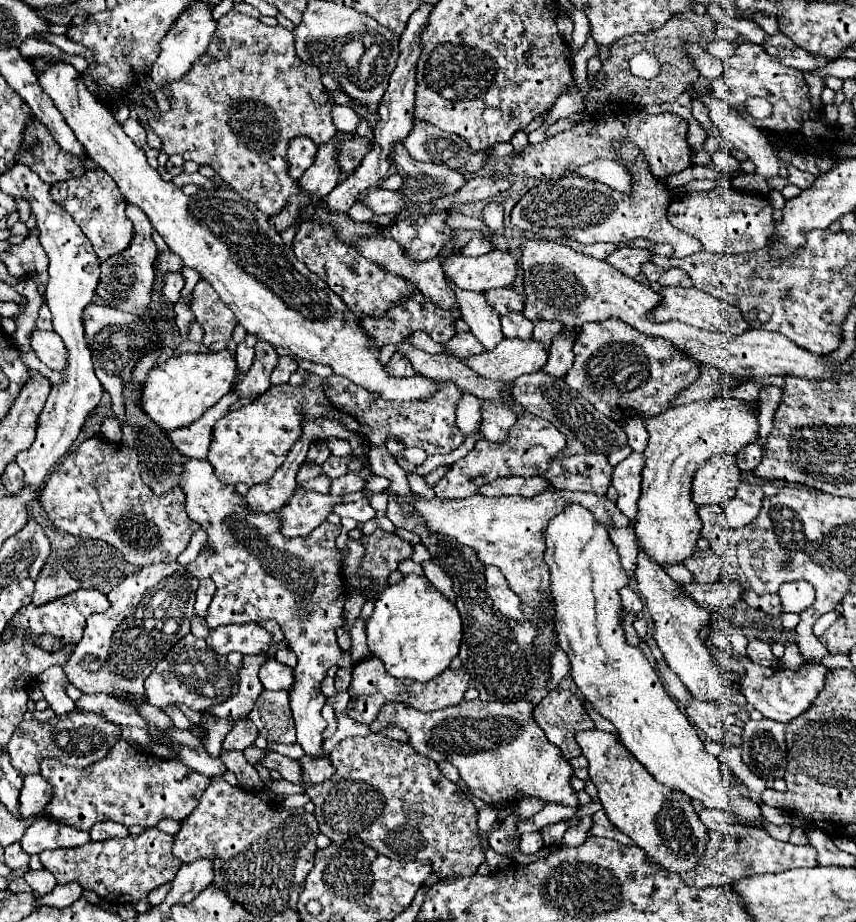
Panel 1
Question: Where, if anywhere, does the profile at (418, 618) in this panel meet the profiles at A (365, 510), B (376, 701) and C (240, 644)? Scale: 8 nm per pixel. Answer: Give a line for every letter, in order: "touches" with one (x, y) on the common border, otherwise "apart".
A: apart
B: touches (404, 679)
C: apart

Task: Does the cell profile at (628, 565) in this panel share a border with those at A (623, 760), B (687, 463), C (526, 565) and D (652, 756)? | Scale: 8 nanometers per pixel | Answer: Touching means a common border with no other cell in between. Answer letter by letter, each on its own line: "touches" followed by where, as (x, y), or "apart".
A: apart
B: touches (635, 538)
C: touches (621, 529)
D: touches (617, 555)

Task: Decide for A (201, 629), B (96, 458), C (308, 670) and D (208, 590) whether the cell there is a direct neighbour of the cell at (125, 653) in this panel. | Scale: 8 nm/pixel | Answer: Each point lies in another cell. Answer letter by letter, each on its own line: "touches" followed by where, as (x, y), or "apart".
A: touches (190, 622)
B: touches (156, 562)
C: touches (190, 573)
D: touches (195, 597)

